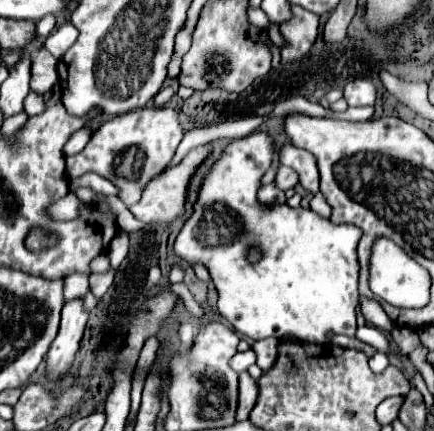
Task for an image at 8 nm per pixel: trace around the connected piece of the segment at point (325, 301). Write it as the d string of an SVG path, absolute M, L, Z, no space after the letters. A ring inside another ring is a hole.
M263 131L235 139L225 147L221 159L213 165L199 191L193 215L183 225L175 241L175 255L189 265L203 263L209 269L219 293L217 307L221 315L227 317L235 331L247 335L249 339L259 341L267 337L281 339L283 335L295 335L301 341L323 345L329 343L329 333L355 337L355 309L359 305L357 243L361 239L361 229L355 225L333 225L329 219L323 219L315 211L303 207L291 209L287 205L259 205L259 181L271 165L273 151L273 139ZM253 245L263 251L261 261L255 265L247 261L247 249Z

